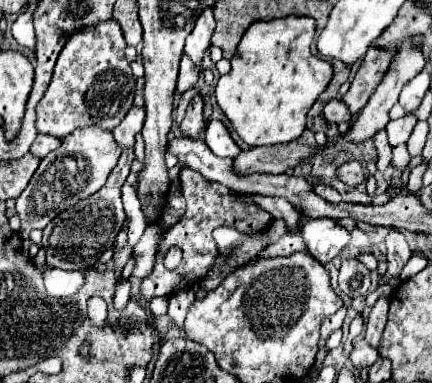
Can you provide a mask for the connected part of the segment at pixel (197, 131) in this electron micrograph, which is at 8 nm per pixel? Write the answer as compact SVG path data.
M194 96L190 106L188 106L186 118L180 124L180 132L182 132L182 136L204 142L206 126L208 126L208 122L204 118L204 100L202 100L202 96Z

